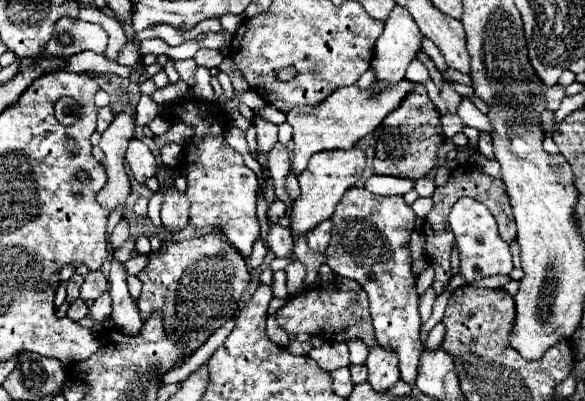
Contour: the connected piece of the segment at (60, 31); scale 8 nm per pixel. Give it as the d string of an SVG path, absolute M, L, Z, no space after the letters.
M60 18L54 26L52 38L46 50L34 58L18 58L18 70L46 58L46 56L72 56L82 50L92 50L104 54L107 48L108 34L100 24L82 22L74 18Z

